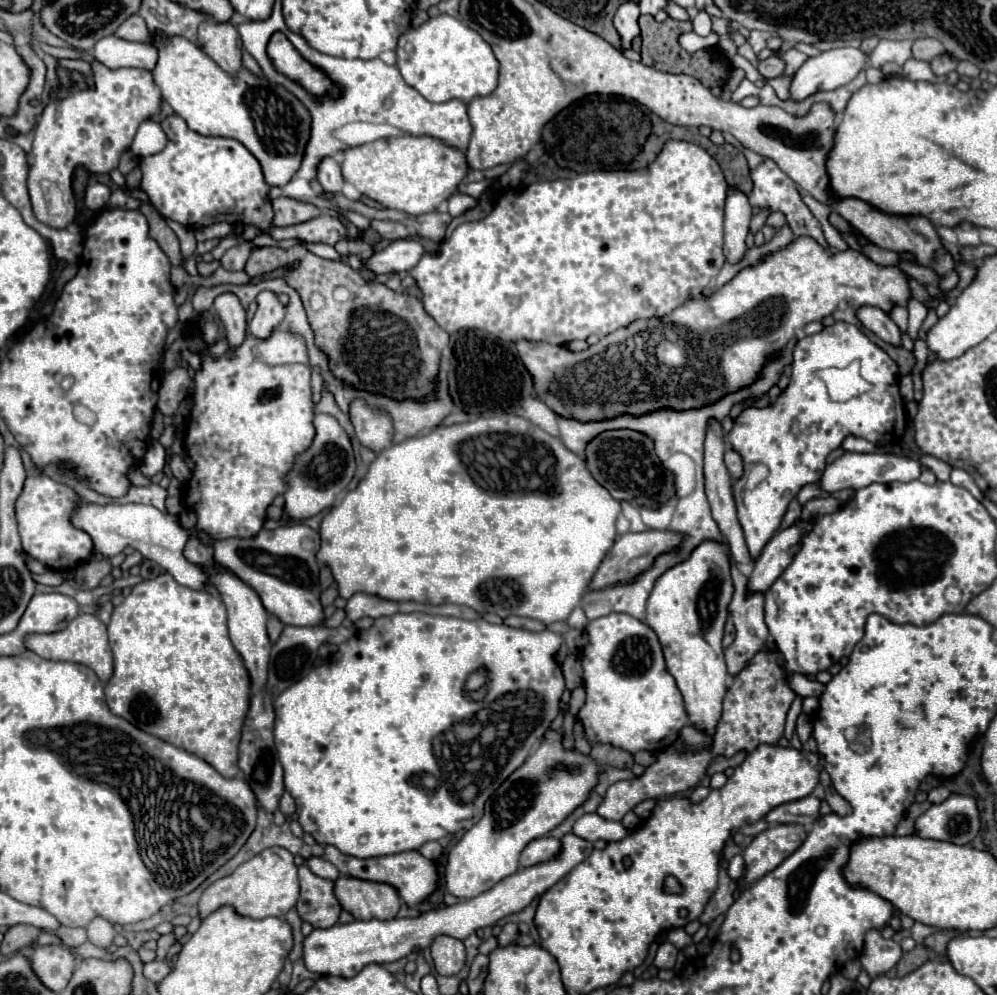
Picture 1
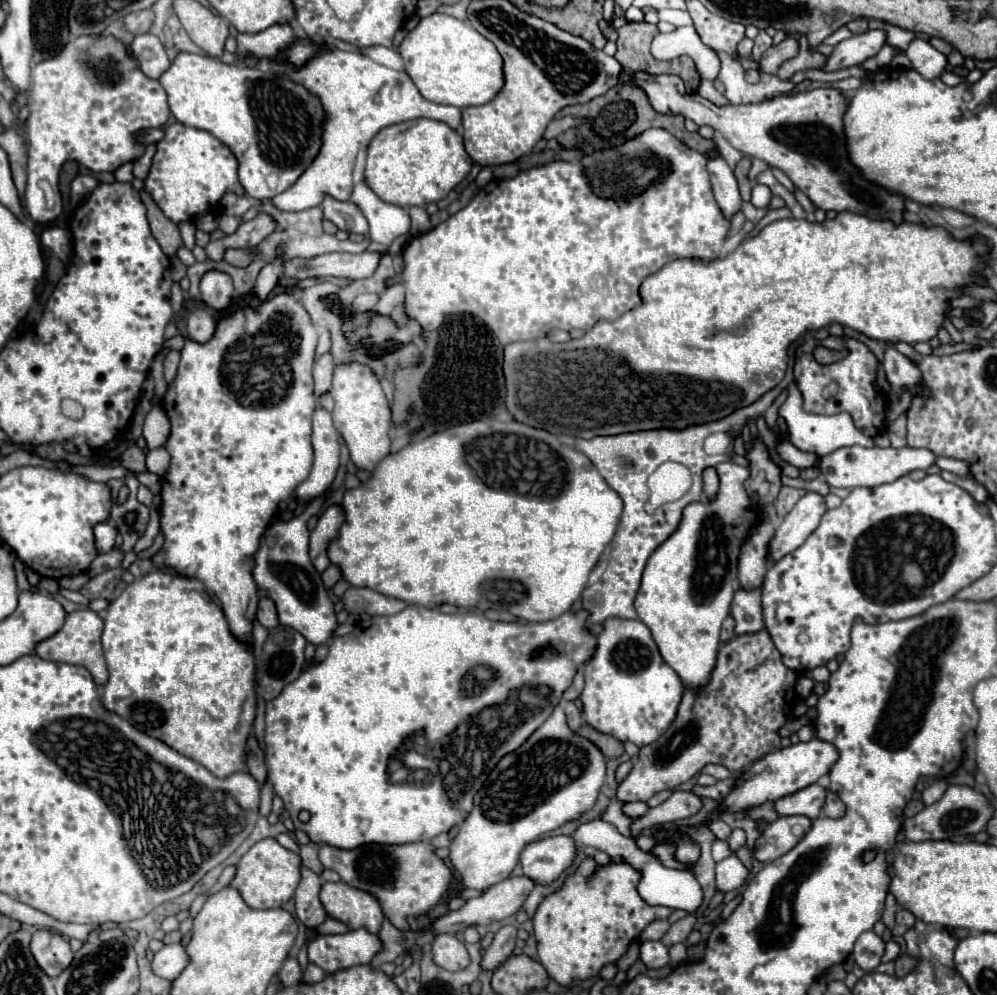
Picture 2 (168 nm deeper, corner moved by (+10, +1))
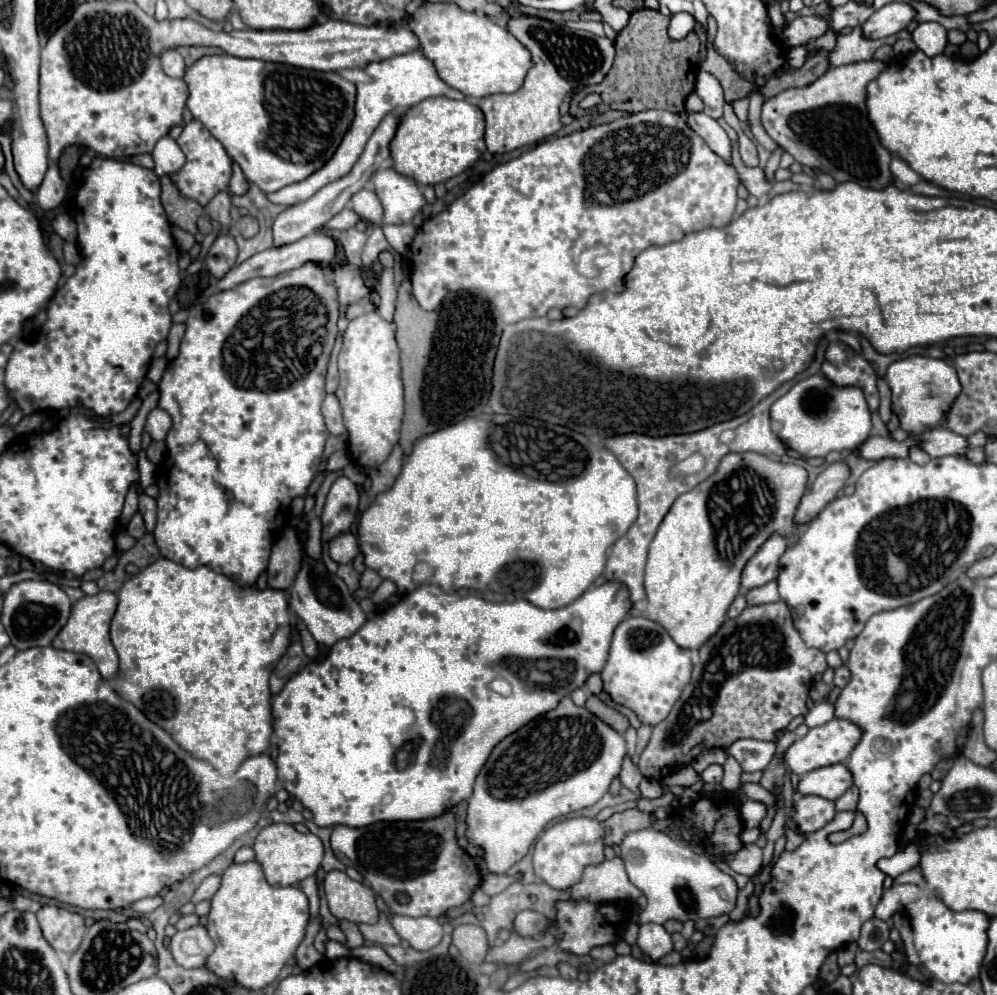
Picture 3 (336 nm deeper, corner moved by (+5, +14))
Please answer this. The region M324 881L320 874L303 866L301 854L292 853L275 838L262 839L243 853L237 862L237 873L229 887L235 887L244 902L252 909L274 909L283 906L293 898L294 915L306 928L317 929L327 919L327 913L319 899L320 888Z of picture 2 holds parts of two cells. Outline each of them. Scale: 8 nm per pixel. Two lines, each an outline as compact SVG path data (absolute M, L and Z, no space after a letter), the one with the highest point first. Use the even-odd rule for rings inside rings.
M275 838L262 839L243 853L237 862L237 873L229 887L235 887L244 902L252 909L274 909L283 906L293 898L300 884L303 860L301 854L292 853L284 848Z
M306 866L301 868L300 884L293 895L295 900L294 915L306 928L317 929L327 919L327 913L319 899L320 888L324 884L320 874Z

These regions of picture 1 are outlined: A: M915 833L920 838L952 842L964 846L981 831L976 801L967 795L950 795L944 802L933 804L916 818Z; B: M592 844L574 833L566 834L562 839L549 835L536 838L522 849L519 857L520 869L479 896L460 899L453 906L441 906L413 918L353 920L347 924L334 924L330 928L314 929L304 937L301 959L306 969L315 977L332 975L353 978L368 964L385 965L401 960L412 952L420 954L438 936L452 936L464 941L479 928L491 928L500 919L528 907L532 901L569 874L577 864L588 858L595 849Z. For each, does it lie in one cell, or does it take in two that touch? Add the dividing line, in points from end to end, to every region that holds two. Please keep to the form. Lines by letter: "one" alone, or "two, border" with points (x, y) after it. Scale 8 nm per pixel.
A: one
B: two, border (561, 839), (559, 849), (554, 857), (520, 868)

